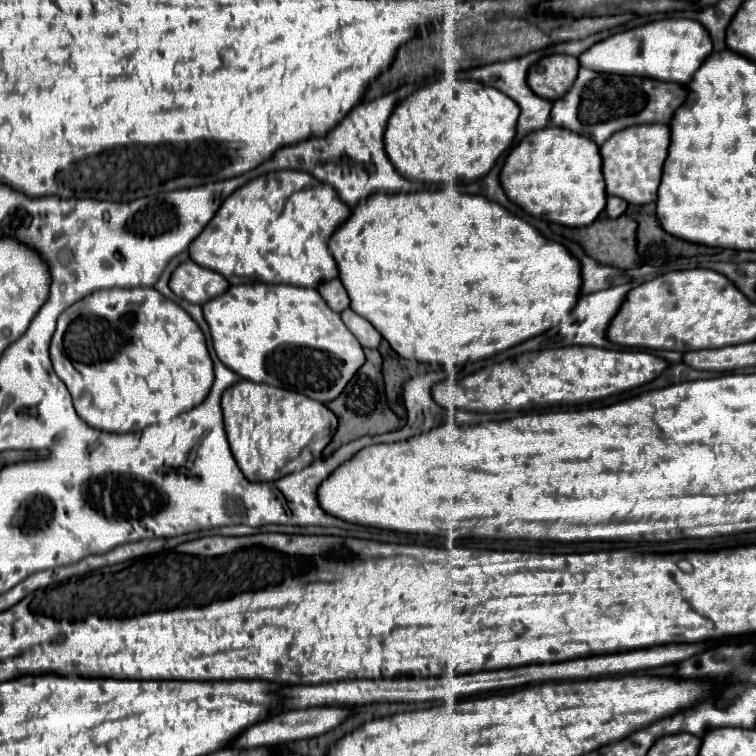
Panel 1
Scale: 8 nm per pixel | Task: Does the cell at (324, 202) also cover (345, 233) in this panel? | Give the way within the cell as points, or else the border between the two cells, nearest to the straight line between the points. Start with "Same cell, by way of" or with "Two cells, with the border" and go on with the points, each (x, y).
Two cells, with the border (338, 277), (338, 267), (328, 248), (328, 240), (336, 231), (336, 228), (350, 217), (351, 209)

